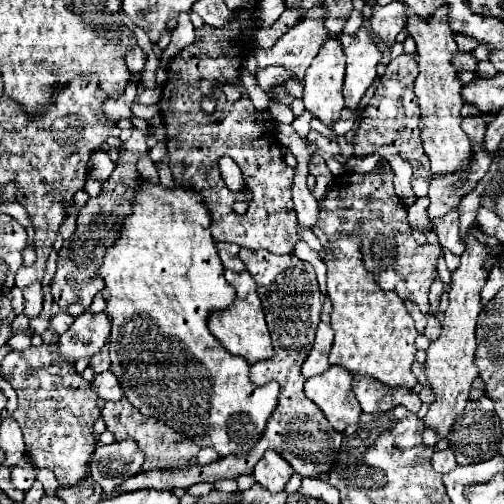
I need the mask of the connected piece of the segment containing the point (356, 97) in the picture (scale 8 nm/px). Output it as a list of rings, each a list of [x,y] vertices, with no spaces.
[[[360,27],[352,35],[340,33],[338,39],[342,41],[342,49],[348,57],[346,79],[344,79],[344,99],[346,99],[346,107],[350,111],[356,111],[360,107],[360,101],[366,89],[372,85],[376,77],[380,51],[374,35],[364,27]]]

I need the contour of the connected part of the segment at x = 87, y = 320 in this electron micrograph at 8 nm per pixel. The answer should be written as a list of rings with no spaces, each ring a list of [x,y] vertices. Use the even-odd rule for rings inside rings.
[[[84,311],[58,339],[58,353],[66,361],[94,357],[110,337],[110,319],[106,313]]]

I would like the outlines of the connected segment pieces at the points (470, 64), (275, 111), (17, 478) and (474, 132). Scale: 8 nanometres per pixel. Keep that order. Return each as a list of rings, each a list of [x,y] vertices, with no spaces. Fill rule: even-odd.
[[[456,51],[454,59],[452,59],[452,65],[458,69],[458,71],[472,71],[474,75],[478,75],[478,61],[474,57],[474,53],[462,53],[462,51]]]
[[[270,103],[268,110],[276,121],[291,124],[295,116],[289,106],[280,103]]]
[[[14,467],[10,479],[12,479],[12,485],[14,485],[16,489],[20,489],[20,491],[28,491],[28,489],[32,487],[34,479],[36,479],[36,469],[34,469],[34,467],[30,467],[30,469]]]
[[[464,117],[462,121],[462,129],[464,133],[468,135],[468,139],[476,145],[482,145],[484,143],[484,133],[486,133],[486,121],[482,117]]]

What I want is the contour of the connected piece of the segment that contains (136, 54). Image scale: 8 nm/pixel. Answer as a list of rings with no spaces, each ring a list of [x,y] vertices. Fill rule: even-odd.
[[[140,47],[132,49],[132,51],[126,55],[126,65],[128,65],[128,69],[132,71],[132,75],[142,73],[142,69],[144,69],[144,65],[146,65],[146,55],[144,55],[144,51],[142,51]]]

